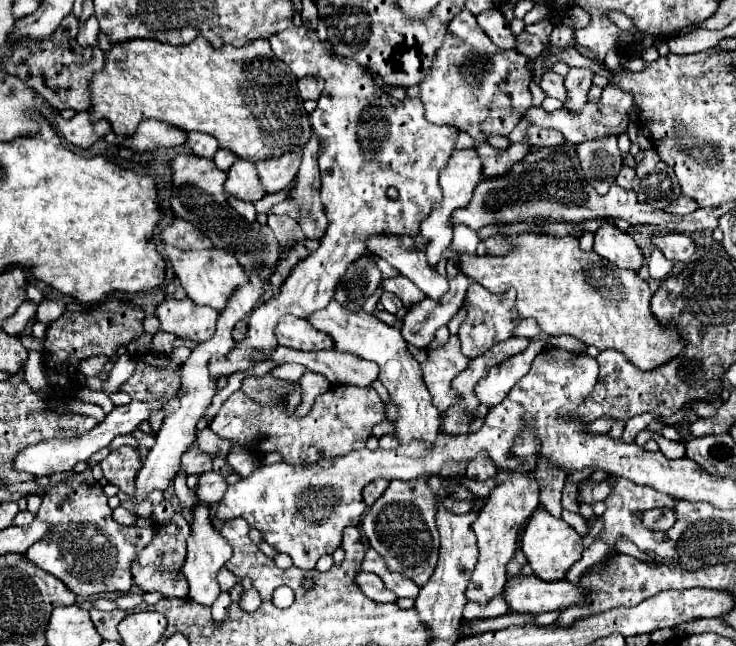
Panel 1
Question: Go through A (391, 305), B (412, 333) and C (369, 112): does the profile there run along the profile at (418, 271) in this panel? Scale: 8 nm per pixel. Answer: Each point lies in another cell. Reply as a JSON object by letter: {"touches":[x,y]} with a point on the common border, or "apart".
{"A":"apart","B":{"touches":[443,295]},"C":{"touches":[386,234]}}

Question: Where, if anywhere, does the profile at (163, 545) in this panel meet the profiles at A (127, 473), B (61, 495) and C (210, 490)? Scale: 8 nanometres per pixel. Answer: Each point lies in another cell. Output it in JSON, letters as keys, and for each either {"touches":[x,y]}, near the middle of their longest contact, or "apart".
{"A":"apart","B":{"touches":[136,556]},"C":"apart"}

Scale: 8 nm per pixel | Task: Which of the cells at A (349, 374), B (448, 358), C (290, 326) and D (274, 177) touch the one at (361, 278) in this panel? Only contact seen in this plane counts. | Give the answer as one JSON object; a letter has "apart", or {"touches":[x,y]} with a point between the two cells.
{"A":"apart","B":"apart","C":"apart","D":"apart"}

